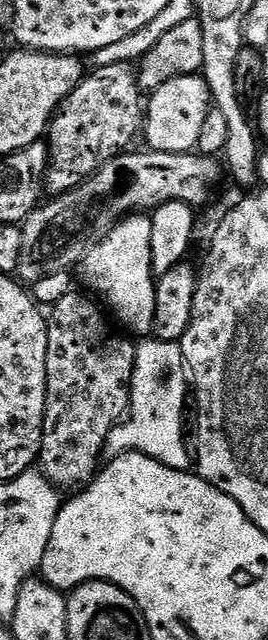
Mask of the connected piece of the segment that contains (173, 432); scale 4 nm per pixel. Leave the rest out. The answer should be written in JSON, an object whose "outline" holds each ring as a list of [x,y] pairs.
{"outline":[[[145,339],[137,345],[135,371],[129,396],[129,412],[120,425],[111,431],[105,444],[105,457],[112,459],[120,453],[142,453],[172,469],[188,470],[191,465],[191,453],[185,450],[185,397],[190,396],[191,385],[187,380],[185,356],[176,341],[158,341]]]}

